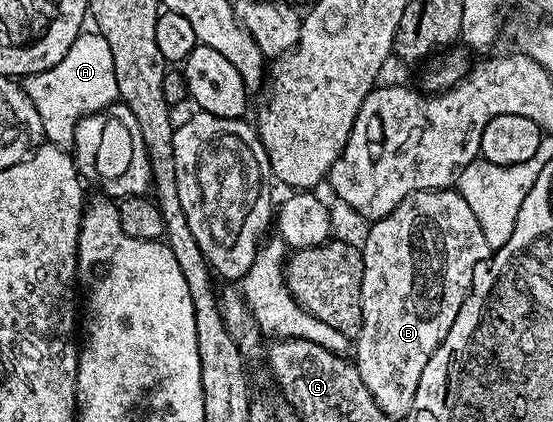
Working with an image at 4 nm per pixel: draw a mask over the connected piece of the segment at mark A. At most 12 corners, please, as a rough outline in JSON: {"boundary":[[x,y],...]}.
{"boundary":[[81,32],[22,82],[51,145],[118,98],[110,44]]}

